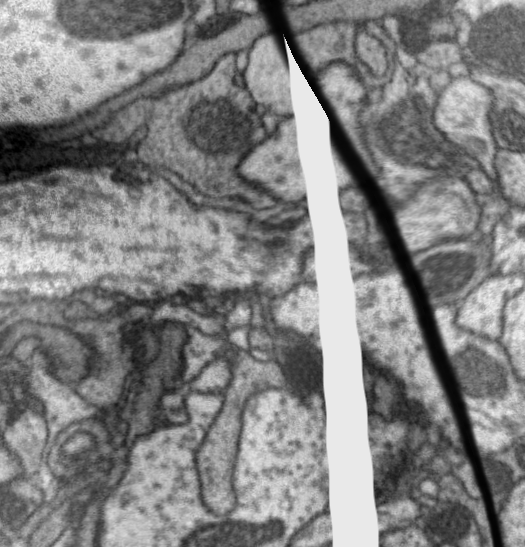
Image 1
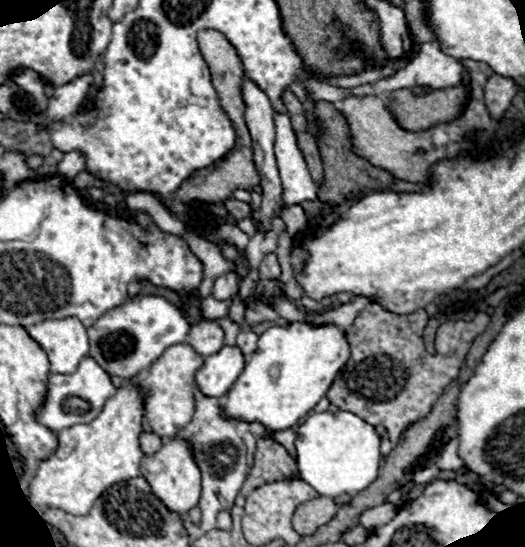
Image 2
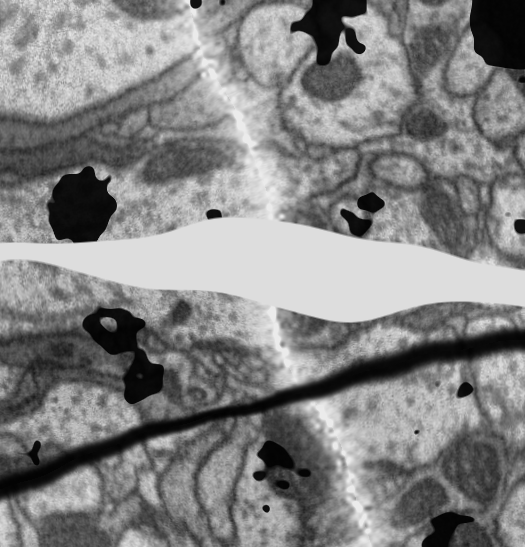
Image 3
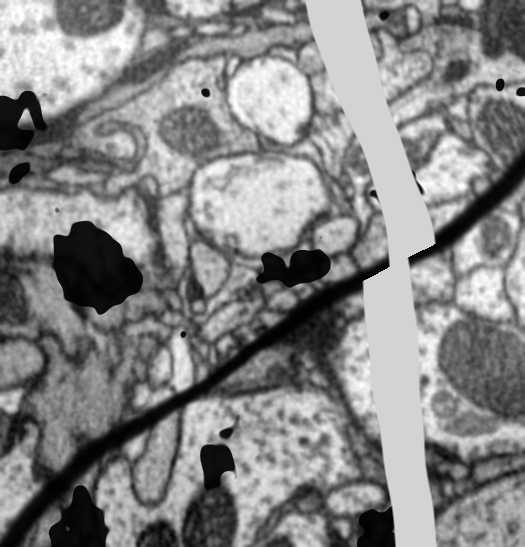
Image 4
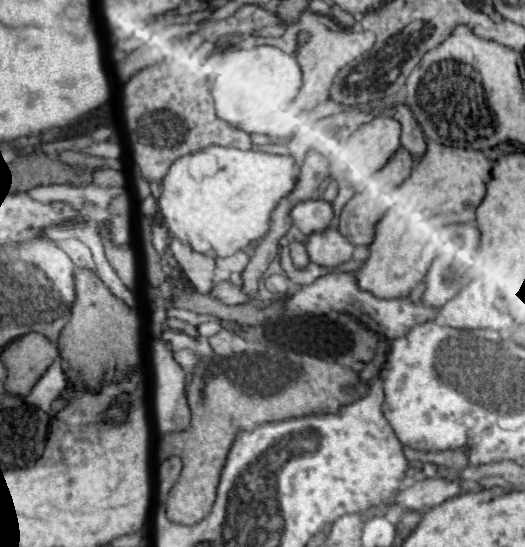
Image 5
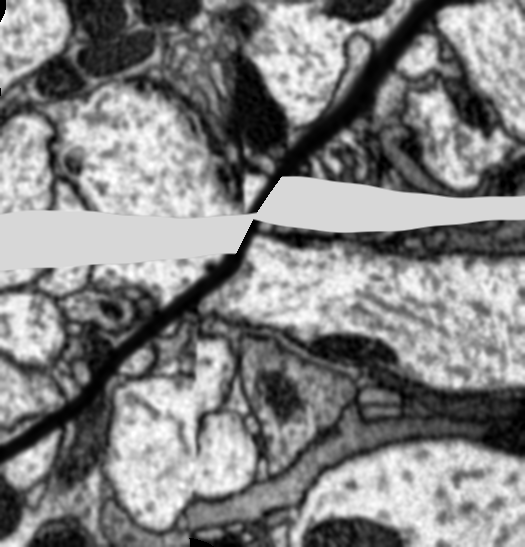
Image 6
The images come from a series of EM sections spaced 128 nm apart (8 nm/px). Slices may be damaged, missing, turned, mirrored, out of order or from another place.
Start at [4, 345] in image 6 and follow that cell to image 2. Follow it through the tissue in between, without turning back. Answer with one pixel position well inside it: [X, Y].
[76, 397]

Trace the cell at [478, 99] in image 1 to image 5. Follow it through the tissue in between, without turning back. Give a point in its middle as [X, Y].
[370, 147]

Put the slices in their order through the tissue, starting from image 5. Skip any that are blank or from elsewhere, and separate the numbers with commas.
5, 4, 2, 1, 6, 3

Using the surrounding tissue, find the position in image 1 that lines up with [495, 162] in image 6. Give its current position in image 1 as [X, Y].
[9, 365]

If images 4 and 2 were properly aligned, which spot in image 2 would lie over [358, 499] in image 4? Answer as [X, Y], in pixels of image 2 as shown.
[41, 126]

